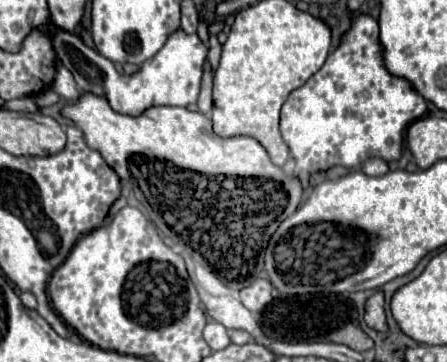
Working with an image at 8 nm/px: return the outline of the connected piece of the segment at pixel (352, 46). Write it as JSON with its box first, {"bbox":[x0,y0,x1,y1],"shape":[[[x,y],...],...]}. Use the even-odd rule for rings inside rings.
{"bbox":[279,16,425,188],"shape":[[[359,16],[325,64],[289,94],[281,108],[279,128],[289,152],[293,152],[295,176],[307,188],[313,172],[331,166],[353,168],[373,156],[387,162],[397,160],[403,150],[405,130],[425,114],[425,98],[407,78],[393,76],[385,68],[377,20]]]}

